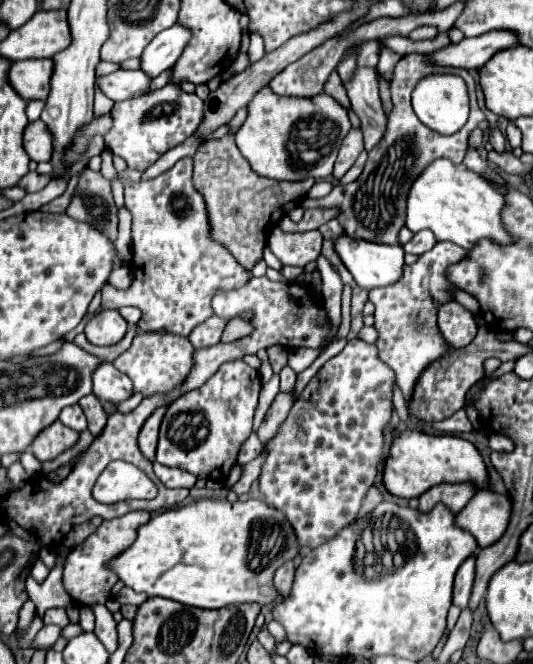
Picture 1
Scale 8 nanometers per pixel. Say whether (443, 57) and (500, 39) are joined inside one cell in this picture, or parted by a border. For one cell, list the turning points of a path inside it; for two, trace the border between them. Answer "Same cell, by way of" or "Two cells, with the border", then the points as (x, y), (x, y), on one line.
Same cell, by way of (476, 46)

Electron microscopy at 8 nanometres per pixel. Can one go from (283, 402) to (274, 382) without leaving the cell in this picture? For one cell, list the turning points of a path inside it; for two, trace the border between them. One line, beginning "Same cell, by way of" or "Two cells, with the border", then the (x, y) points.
Two cells, with the border (257, 431), (274, 398), (280, 391)

